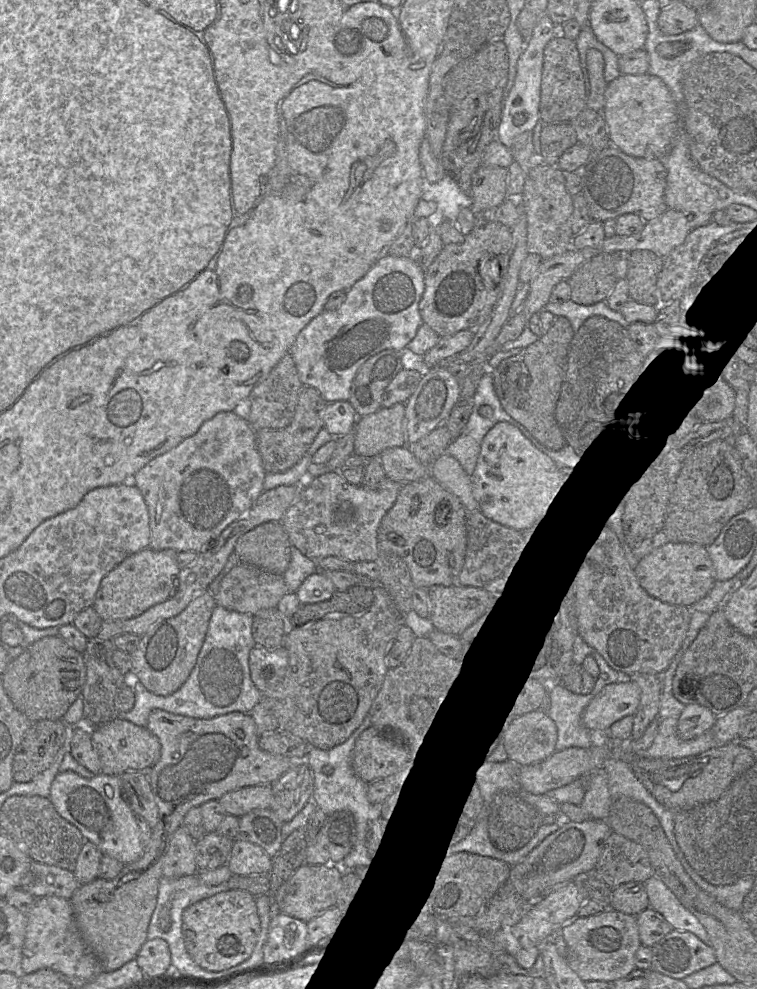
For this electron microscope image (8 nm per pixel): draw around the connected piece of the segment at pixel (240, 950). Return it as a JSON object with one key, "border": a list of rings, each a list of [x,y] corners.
{"border":[[[228,890],[187,907],[182,916],[186,950],[201,968],[220,972],[247,960],[260,933],[255,896],[244,890]]]}

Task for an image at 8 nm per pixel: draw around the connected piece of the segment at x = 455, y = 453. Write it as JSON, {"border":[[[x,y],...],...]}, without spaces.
{"border":[[[486,372],[473,396],[473,411],[468,423],[447,447],[447,453],[460,462],[468,475],[475,470],[484,436],[498,422],[511,423],[520,431],[519,426],[525,427],[504,410],[495,392],[492,374]]]}

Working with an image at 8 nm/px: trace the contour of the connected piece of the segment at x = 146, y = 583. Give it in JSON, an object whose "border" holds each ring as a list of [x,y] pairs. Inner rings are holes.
{"border":[[[144,548],[125,558],[102,579],[93,607],[103,621],[124,620],[139,616],[172,596],[180,571],[177,551]]]}

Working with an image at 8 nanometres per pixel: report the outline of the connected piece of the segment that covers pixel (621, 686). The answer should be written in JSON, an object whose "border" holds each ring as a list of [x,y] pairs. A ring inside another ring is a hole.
{"border":[[[634,681],[609,684],[585,707],[582,722],[591,731],[608,732],[614,722],[635,714],[640,696],[641,689]]]}

